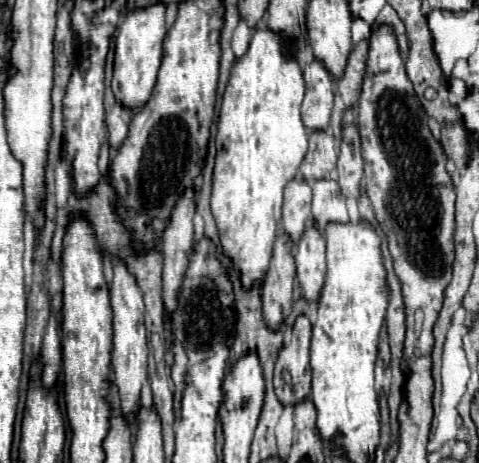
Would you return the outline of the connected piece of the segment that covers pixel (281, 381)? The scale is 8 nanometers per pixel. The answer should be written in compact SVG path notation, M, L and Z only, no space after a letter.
M299 316L293 338L281 348L275 364L275 394L283 406L295 406L311 394L309 342L311 324L307 316Z

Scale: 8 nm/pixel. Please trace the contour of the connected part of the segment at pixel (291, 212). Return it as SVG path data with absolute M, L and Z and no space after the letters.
M295 178L285 188L283 202L283 232L291 238L293 244L303 236L305 224L311 214L311 186L303 178Z

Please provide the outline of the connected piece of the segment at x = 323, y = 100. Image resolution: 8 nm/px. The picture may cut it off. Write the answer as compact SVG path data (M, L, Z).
M313 62L303 74L305 100L301 106L301 120L307 130L327 130L333 110L333 78L321 62Z

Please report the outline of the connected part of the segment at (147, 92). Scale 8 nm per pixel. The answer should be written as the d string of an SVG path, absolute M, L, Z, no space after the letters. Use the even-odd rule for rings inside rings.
M161 4L151 6L147 10L131 12L123 18L123 26L115 42L115 64L113 64L115 70L111 80L115 100L121 106L133 110L137 106L143 106L149 100L155 86L157 70L161 64L161 46L163 46L165 34L167 34L165 8Z

